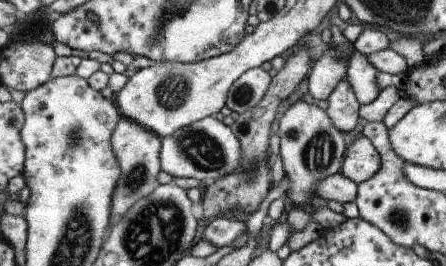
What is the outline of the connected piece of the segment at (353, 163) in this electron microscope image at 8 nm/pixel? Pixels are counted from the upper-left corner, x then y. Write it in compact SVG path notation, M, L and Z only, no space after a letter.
M367 137L353 141L343 155L340 173L356 185L369 180L379 168L379 155Z

